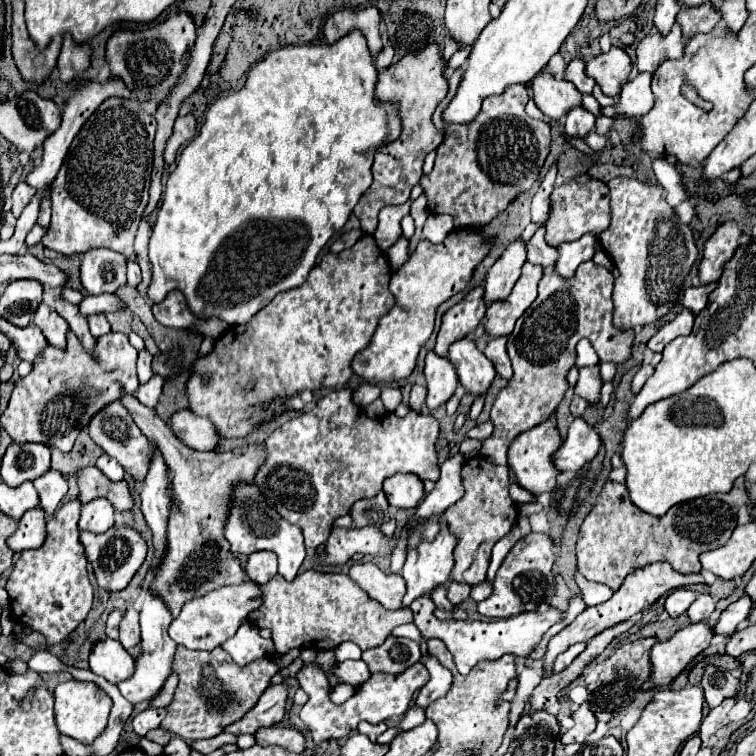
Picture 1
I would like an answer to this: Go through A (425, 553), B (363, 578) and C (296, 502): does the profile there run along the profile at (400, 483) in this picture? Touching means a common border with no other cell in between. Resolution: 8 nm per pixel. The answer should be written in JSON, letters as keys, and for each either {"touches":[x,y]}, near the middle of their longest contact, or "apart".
{"A":"apart","B":"apart","C":{"touches":[400,473]}}

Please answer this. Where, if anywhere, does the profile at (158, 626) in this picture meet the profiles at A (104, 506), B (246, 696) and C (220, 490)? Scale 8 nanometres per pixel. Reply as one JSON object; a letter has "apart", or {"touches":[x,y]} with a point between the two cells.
{"A":"apart","B":{"touches":[172,659]},"C":{"touches":[167,606]}}

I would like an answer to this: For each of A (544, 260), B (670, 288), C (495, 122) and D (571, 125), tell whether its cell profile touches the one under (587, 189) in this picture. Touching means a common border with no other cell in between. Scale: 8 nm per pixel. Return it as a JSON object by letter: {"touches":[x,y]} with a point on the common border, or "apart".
{"A":{"touches":[545,238]},"B":{"touches":[610,209]},"C":"apart","D":"apart"}

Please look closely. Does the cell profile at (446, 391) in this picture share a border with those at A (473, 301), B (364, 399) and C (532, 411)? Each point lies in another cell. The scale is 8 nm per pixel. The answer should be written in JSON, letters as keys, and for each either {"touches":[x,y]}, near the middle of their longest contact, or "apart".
{"A":{"touches":[439,355]},"B":"apart","C":"apart"}

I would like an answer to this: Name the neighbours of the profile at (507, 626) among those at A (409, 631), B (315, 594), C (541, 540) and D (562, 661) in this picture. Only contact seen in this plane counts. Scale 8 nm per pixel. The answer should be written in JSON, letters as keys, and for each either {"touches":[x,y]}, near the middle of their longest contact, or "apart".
{"A":{"touches":[418,631]},"B":{"touches":[411,613]},"C":{"touches":[516,613]},"D":"apart"}

